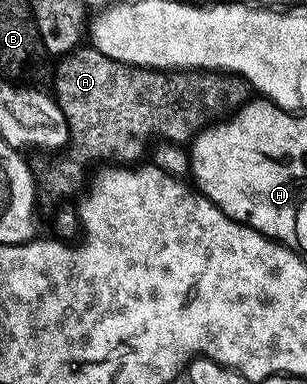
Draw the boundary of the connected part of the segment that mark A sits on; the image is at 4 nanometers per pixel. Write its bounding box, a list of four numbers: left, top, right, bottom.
[28,47,251,211]

